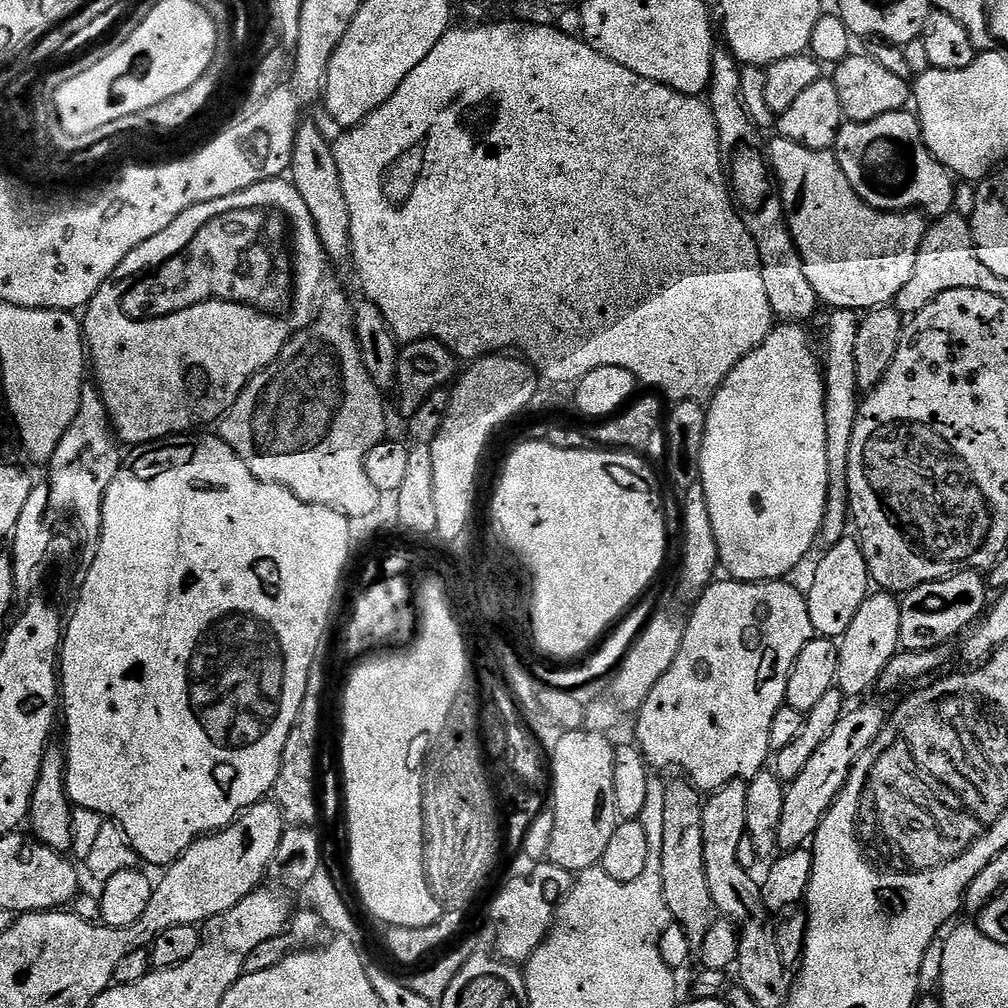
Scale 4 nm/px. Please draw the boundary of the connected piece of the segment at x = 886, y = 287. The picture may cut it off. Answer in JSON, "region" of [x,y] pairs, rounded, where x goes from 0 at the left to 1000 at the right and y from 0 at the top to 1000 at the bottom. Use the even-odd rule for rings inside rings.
{"region":[[[770,137],[764,146],[764,162],[772,180],[773,193],[778,195],[784,211],[786,235],[798,257],[798,271],[811,295],[830,294],[833,298],[877,298],[880,294],[888,295],[907,268],[908,254],[919,229],[918,215],[909,208],[874,208],[865,205],[845,188],[824,150],[802,147],[792,140]]]}

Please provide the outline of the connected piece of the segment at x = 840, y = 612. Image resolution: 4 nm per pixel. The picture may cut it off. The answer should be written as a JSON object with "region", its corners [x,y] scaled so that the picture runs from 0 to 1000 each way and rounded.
{"region":[[[842,530],[820,545],[821,549],[810,560],[806,580],[800,583],[807,628],[817,633],[836,631],[843,617],[847,617],[847,609],[851,609],[855,597],[863,590],[861,553],[857,551],[854,537],[847,532]]]}

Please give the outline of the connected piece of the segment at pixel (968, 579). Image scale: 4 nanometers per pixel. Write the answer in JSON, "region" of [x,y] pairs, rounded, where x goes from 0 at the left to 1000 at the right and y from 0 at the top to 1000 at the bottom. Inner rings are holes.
{"region":[[[964,565],[950,567],[937,575],[928,575],[896,588],[893,595],[894,644],[899,647],[918,647],[933,639],[947,636],[947,631],[955,623],[963,624],[973,614],[979,591],[982,591],[982,587],[977,572],[967,571]]]}

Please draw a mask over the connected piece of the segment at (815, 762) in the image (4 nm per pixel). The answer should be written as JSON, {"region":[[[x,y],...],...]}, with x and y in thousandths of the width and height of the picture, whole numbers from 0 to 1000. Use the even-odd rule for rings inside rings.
{"region":[[[857,698],[846,706],[845,703],[838,705],[831,720],[827,720],[823,732],[819,732],[819,736],[812,740],[808,752],[800,756],[796,768],[792,768],[792,772],[781,779],[776,800],[776,815],[772,819],[772,838],[778,845],[799,840],[809,830],[812,819],[825,801],[829,789],[839,780],[845,761],[871,732],[877,722],[878,713],[879,706],[869,698]]]}

